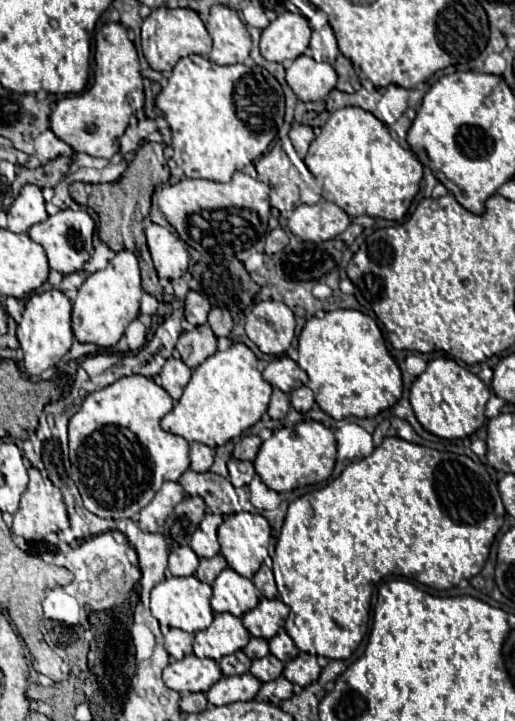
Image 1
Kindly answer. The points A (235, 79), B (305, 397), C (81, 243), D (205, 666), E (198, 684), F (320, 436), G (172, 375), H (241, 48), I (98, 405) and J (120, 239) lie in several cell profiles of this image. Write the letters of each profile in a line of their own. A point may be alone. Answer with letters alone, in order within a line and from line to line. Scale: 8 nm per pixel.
A
B
C
D E
F
G
H
I
J

